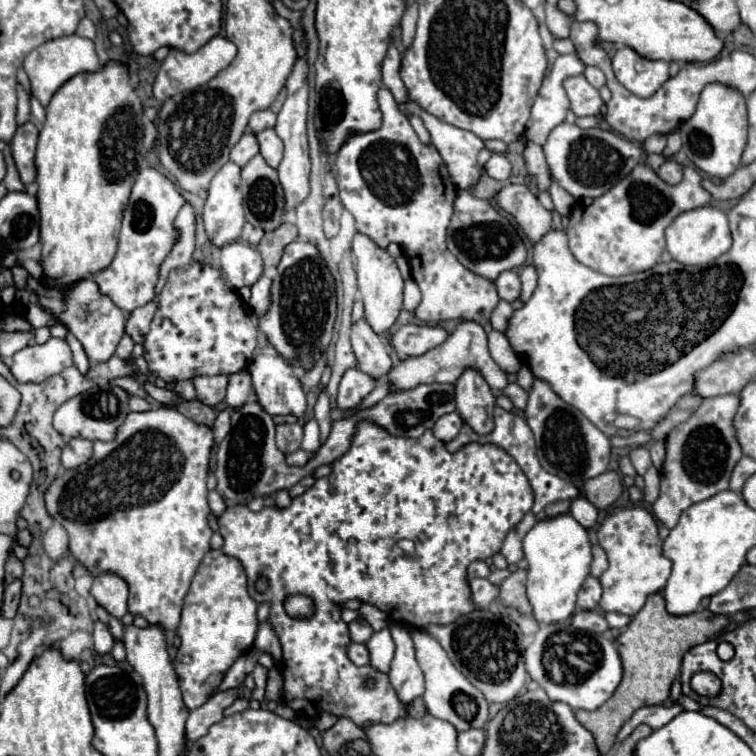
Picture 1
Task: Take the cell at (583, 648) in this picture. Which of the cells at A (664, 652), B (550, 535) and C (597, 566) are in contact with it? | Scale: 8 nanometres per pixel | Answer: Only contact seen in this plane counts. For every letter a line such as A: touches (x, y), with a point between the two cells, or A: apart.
A: touches (614, 690)
B: touches (554, 622)
C: apart

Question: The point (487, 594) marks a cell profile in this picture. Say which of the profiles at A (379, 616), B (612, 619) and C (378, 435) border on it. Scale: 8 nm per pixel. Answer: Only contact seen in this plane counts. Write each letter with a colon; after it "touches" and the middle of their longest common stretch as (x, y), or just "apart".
A: apart
B: apart
C: touches (470, 593)

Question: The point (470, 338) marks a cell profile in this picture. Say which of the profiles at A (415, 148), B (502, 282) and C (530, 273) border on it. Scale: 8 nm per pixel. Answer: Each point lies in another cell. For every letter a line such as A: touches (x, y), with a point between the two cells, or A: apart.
A: touches (470, 319)
B: apart
C: apart

